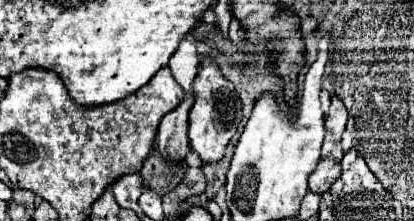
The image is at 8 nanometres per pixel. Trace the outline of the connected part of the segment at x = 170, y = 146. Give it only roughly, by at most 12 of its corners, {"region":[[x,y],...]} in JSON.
{"region":[[187,93],[177,109],[159,125],[157,149],[163,159],[179,165],[191,151],[187,141]]}

